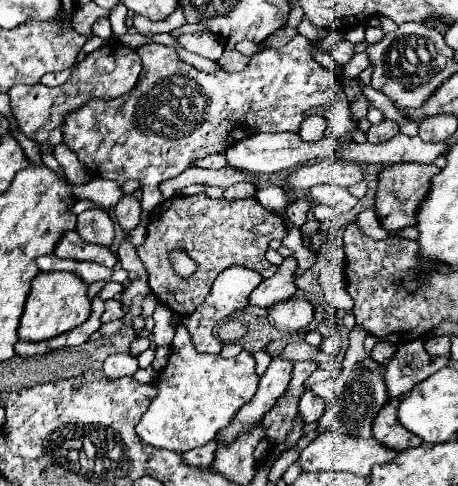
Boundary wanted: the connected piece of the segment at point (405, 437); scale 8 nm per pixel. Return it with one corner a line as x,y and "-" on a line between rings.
390,398
384,408
376,414
374,424
372,424
372,434
374,438
378,438
380,442
384,442
384,446
392,448
392,450
408,450
408,448
416,448
422,444
422,440
412,434
410,430
406,430
398,418
396,418
396,408
400,404
400,398

